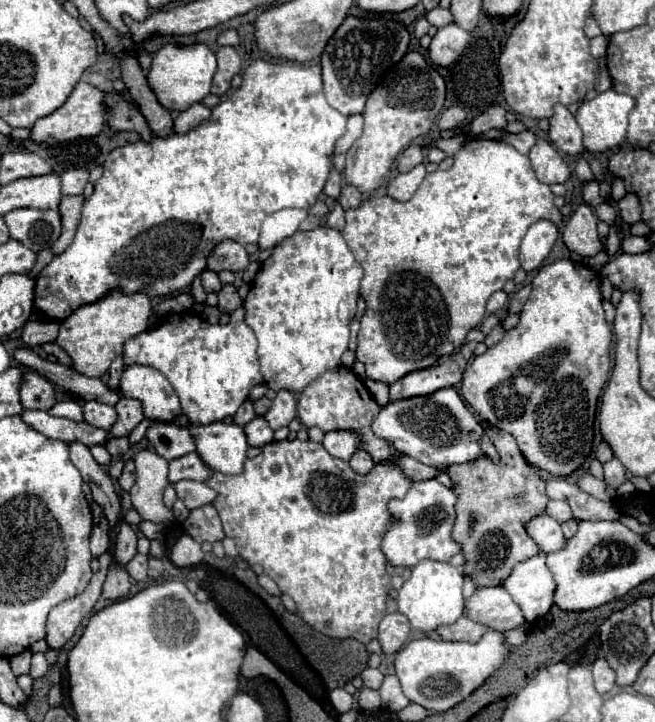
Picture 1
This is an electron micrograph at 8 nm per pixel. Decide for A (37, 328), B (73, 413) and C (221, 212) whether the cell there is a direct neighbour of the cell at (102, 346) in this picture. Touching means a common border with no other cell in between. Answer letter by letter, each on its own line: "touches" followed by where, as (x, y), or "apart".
A: touches (57, 332)
B: apart
C: touches (103, 298)

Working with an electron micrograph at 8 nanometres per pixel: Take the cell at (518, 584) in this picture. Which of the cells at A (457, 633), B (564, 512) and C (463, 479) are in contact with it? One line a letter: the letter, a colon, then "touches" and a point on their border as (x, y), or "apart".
A: apart
B: apart
C: touches (516, 564)

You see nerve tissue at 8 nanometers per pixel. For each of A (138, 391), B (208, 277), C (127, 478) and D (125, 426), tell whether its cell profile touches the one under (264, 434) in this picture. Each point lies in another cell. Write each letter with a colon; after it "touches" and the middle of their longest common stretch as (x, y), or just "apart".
A: apart
B: apart
C: apart
D: apart

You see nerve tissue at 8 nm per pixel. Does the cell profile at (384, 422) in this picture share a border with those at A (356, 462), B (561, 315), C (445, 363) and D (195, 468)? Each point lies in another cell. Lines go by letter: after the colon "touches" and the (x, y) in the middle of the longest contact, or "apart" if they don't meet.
A: apart
B: touches (471, 409)
C: touches (423, 394)
D: apart

